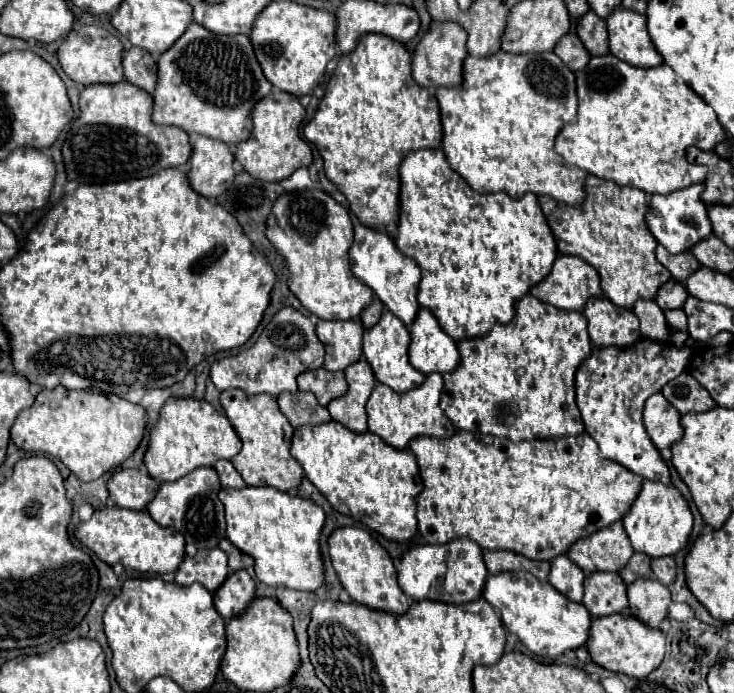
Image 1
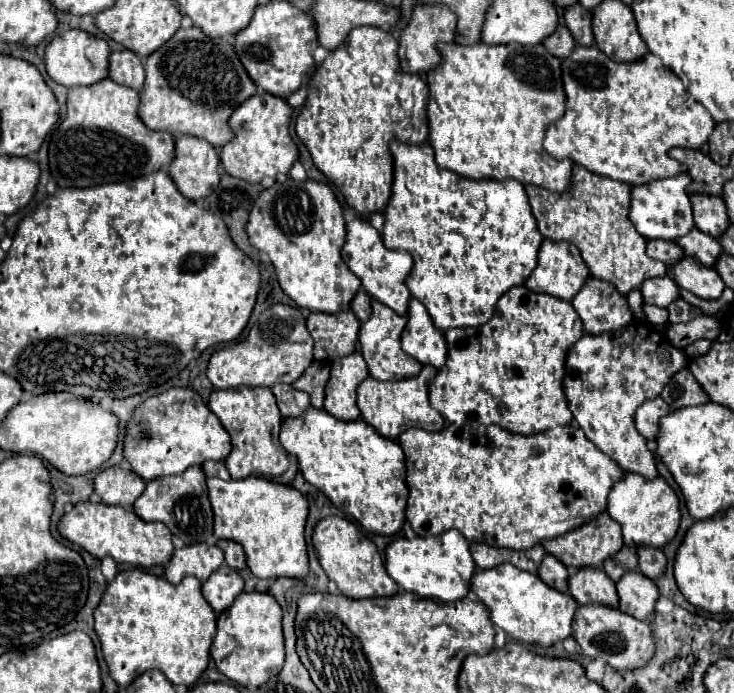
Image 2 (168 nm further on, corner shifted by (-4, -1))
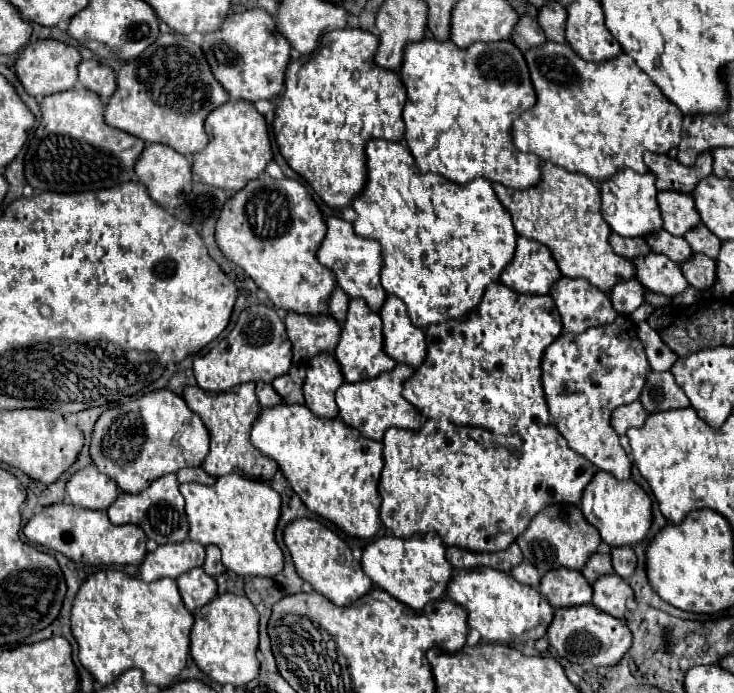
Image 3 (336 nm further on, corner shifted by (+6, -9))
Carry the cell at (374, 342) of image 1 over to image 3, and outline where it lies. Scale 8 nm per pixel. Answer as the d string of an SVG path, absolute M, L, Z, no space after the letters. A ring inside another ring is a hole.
M357 298L349 302L349 314L341 330L341 340L335 348L335 358L341 364L345 382L361 382L367 378L377 378L377 374L383 374L385 370L393 370L393 366L397 366L397 362L393 362L383 350L381 316L369 310L365 300Z

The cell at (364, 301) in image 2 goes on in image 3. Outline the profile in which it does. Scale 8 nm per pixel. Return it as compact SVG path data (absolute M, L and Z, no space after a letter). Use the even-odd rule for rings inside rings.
M335 288L331 294L331 304L329 304L329 314L333 314L333 318L343 324L347 318L347 308L349 308L349 296L341 290Z

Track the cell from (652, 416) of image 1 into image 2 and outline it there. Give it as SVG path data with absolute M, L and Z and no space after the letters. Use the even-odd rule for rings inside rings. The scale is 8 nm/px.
M659 396L653 400L647 400L639 406L639 410L635 412L635 428L639 430L639 434L643 434L649 440L655 440L657 434L657 424L659 420L669 412L667 402L663 402Z

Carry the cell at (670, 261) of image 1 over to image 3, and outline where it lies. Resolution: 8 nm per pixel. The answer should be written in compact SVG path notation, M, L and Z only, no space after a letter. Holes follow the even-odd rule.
M611 234L611 246L613 250L617 250L619 256L627 258L627 260L635 260L639 256L647 256L651 254L651 246L645 242L645 238L621 238L619 234Z

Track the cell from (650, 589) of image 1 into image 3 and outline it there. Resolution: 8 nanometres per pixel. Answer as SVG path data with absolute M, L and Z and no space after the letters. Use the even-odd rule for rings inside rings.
M617 574L601 576L593 584L593 606L619 620L625 620L629 598L635 598L633 588L623 578L617 578Z

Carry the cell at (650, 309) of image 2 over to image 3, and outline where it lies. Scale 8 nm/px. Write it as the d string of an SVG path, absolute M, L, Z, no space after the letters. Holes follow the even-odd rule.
M563 276L553 286L551 296L561 314L563 330L569 334L581 334L587 328L615 322L619 316L617 310L613 310L609 296L585 282L585 278Z

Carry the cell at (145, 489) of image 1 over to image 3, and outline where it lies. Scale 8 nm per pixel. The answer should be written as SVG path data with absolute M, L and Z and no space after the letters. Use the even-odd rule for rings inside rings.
M93 464L75 472L67 482L67 500L81 508L105 512L117 498L117 482L101 474Z

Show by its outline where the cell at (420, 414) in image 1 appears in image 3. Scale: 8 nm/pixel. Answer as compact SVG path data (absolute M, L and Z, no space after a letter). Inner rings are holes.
M397 364L391 372L385 372L377 378L373 378L373 380L341 384L337 394L335 394L337 406L339 406L339 418L345 424L359 430L361 434L365 434L365 438L373 438L373 440L379 440L379 442L383 440L383 436L389 428L419 430L423 426L423 416L401 394L401 386L405 384L405 378L413 376L413 370L415 368L411 368L407 364Z

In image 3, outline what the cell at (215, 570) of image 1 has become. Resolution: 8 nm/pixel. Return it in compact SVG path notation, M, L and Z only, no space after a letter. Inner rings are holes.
M185 540L179 544L165 544L165 546L159 546L155 552L149 552L143 564L139 566L139 570L141 570L143 582L155 582L157 578L179 578L187 570L199 568L203 564L205 564L205 548L199 542Z

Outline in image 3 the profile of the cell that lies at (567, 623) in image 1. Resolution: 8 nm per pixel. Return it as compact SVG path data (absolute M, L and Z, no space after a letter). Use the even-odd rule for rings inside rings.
M493 568L459 570L453 574L447 586L449 600L457 602L469 612L467 624L475 628L485 642L499 644L523 644L527 640L545 638L549 622L553 620L553 606L541 592L533 586L513 580L509 574Z

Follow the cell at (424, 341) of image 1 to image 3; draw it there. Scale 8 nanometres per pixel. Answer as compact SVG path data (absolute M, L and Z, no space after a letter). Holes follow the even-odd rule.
M387 296L381 308L385 352L399 364L419 366L425 362L425 332L409 322L405 304L397 296Z

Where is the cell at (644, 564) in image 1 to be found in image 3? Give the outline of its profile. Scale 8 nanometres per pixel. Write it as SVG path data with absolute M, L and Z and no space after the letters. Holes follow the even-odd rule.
M601 550L597 554L593 554L589 558L589 562L585 564L585 568L581 570L581 574L593 584L599 576L605 576L605 574L613 574L613 564L611 564L611 558L609 558L609 552L607 550Z

